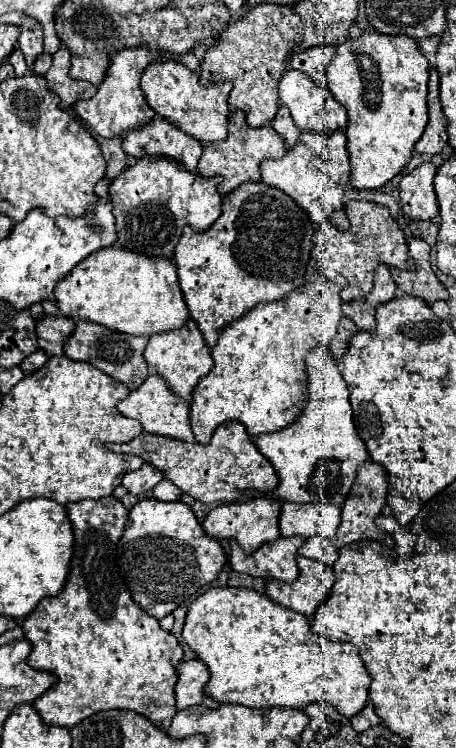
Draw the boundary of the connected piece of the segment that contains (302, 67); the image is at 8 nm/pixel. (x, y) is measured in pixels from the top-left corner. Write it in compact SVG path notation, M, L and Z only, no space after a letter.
M334 45L312 47L312 49L304 51L304 53L294 55L290 65L292 65L292 69L306 73L316 85L326 87L326 71L328 71L328 65L330 65L334 53L336 53Z

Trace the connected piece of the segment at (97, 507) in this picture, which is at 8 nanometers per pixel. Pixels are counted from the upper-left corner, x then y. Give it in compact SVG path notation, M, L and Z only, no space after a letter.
M114 497L96 501L86 499L84 503L70 503L66 509L76 537L68 583L60 595L42 599L36 611L30 613L22 625L24 635L32 645L28 665L38 671L50 671L58 677L58 681L32 705L46 725L64 729L72 729L82 719L108 709L128 709L144 715L154 725L160 725L176 715L176 665L182 661L184 651L172 633L162 631L158 621L132 601L124 581L116 573L114 549L120 533L124 533L128 509Z

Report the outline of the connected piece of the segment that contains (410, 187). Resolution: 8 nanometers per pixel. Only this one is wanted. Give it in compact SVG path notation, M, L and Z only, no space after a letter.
M422 163L412 173L404 175L400 181L400 203L402 211L412 221L432 221L438 217L438 201L434 193L436 167L432 163Z

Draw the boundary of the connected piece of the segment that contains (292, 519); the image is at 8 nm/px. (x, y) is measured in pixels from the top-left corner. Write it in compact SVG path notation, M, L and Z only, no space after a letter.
M282 503L280 509L280 535L282 537L326 537L332 539L340 525L340 509L330 503Z

